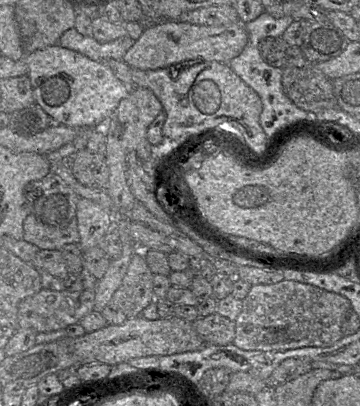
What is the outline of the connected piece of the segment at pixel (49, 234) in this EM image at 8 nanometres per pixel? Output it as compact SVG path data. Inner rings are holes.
M32 213L23 223L24 240L35 245L39 250L60 250L69 243L79 243L77 218L64 228L56 228L42 223Z

